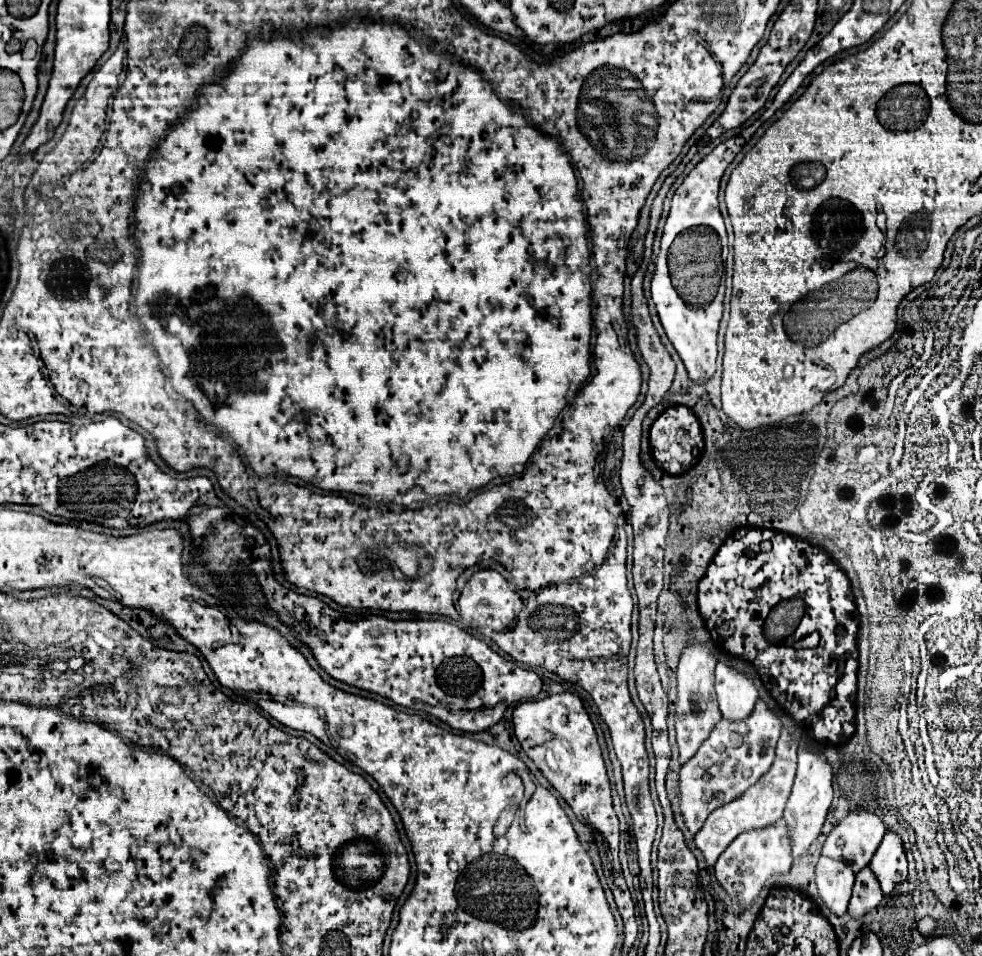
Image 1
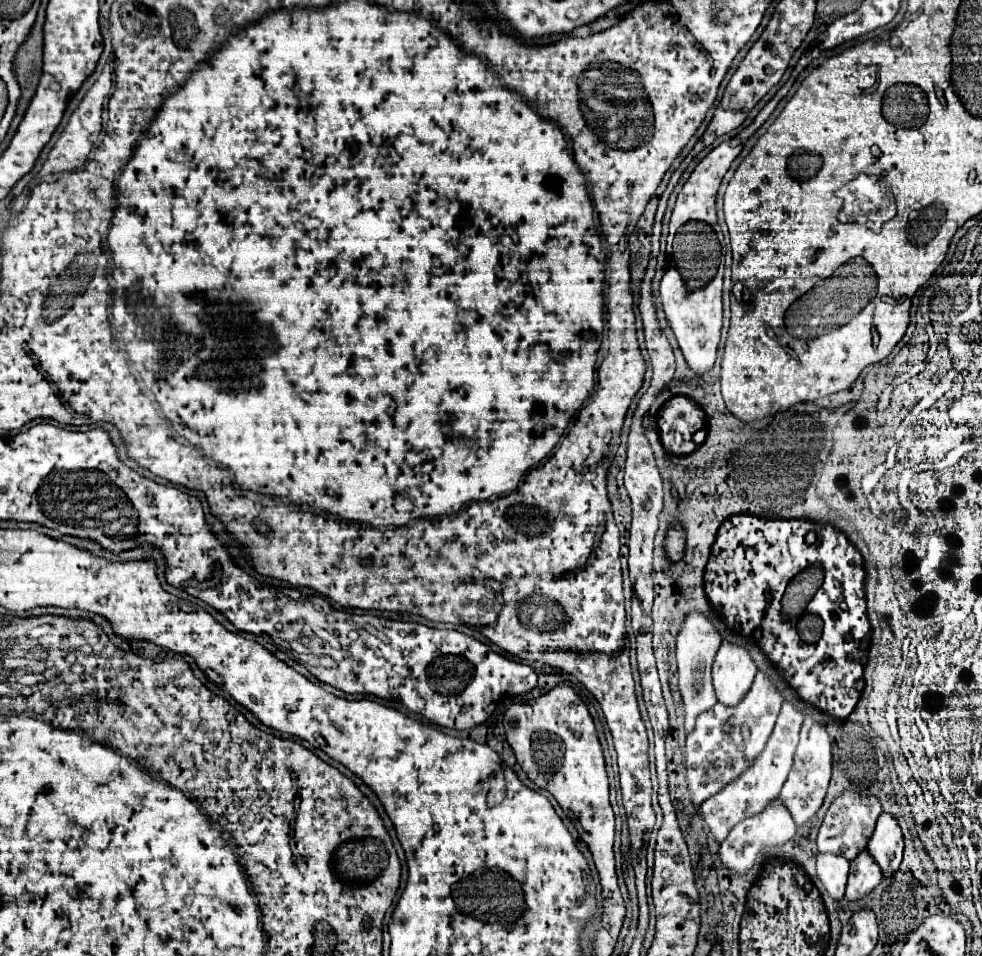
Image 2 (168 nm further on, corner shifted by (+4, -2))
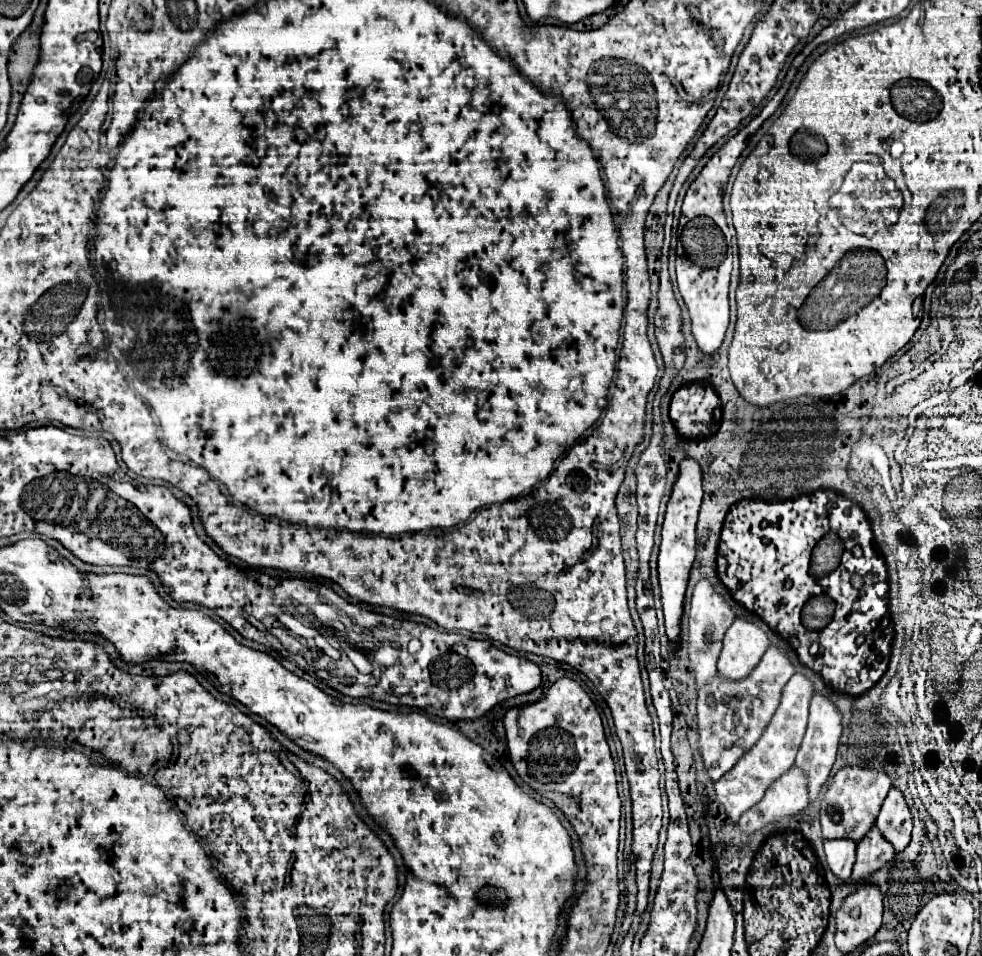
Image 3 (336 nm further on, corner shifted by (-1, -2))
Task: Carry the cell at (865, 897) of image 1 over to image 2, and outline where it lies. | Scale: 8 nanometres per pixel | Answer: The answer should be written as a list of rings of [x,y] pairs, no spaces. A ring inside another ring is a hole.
[[[863,850],[851,862],[845,898],[847,900],[859,900],[859,898],[863,898],[865,894],[869,894],[881,882],[881,878],[883,878],[883,874],[881,874],[879,864],[873,860],[873,856],[867,850]]]

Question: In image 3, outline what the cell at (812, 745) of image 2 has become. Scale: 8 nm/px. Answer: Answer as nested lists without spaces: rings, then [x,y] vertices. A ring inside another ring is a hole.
[[[814,694],[812,704],[810,704],[808,730],[806,730],[806,736],[804,736],[802,746],[798,750],[798,756],[796,756],[796,766],[800,766],[800,770],[804,770],[804,774],[808,778],[810,802],[814,802],[820,796],[820,790],[822,790],[824,782],[830,776],[830,770],[832,770],[834,760],[836,760],[836,750],[838,750],[840,734],[842,734],[842,716],[838,714],[836,706],[828,698],[820,696],[820,694]]]

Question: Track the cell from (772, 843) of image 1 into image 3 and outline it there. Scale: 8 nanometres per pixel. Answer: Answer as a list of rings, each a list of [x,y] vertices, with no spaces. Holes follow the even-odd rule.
[[[794,766],[786,774],[782,774],[766,792],[766,796],[748,810],[738,826],[746,836],[766,828],[772,822],[780,822],[786,818],[794,818],[808,806],[808,788],[806,776]]]

